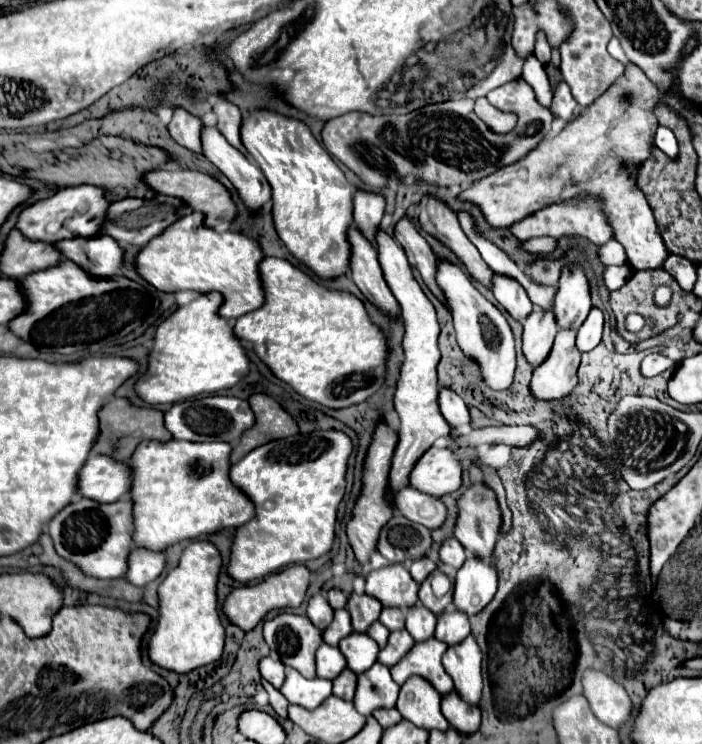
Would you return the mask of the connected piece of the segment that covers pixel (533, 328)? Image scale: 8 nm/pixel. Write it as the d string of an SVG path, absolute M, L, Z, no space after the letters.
M533 312L523 320L523 354L531 366L539 366L547 360L555 334L557 324L553 312Z

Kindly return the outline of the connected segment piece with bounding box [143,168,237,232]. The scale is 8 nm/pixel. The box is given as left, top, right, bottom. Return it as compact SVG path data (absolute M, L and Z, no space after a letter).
M149 170L147 174L143 174L143 182L153 188L153 192L163 194L163 196L175 196L179 200L183 200L191 210L203 212L203 224L207 224L207 228L215 230L215 232L225 232L227 224L231 224L231 220L235 218L235 204L227 192L227 188L223 184L219 184L215 178L201 174L201 172L193 172L193 170Z

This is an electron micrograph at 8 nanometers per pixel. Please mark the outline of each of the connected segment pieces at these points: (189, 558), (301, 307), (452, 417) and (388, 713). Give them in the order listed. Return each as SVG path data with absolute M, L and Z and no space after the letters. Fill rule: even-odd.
M191 542L183 550L179 564L163 578L157 588L159 618L147 644L147 656L151 664L177 674L187 674L221 658L225 630L221 626L219 604L215 596L219 570L221 556L211 542Z
M263 258L259 262L259 278L265 292L261 308L237 318L233 334L249 342L259 360L273 372L275 378L289 384L305 400L317 402L325 408L347 408L367 400L383 384L387 344L383 332L371 324L361 300L347 292L327 290L303 270L291 266L281 258Z
M441 388L439 390L439 408L443 418L451 424L451 426L463 426L469 424L469 410L467 404L449 388Z
M379 708L373 712L373 718L383 726L383 728L389 728L393 724L397 724L399 720L403 720L403 716L399 714L397 708Z

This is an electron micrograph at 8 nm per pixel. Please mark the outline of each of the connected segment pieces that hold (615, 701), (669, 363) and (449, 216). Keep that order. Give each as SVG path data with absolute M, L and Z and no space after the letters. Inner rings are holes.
M587 668L581 678L583 696L591 712L607 726L619 728L631 718L631 700L623 686L605 672Z
M657 352L647 354L647 356L643 358L643 362L641 362L641 376L653 378L653 376L663 374L665 370L673 368L673 364L675 364L673 360L669 360L667 356L661 356L661 354L657 354Z
M423 198L419 204L419 222L429 236L437 238L451 252L455 252L471 278L475 278L487 288L493 286L491 268L483 262L475 244L471 244L471 240L461 230L455 212L451 212L443 202L435 198Z

